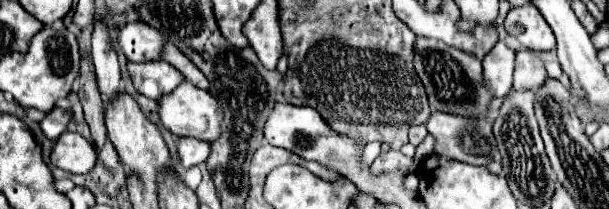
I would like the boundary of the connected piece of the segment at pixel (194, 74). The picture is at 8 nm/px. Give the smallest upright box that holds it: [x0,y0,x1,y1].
[163,44,209,90]

